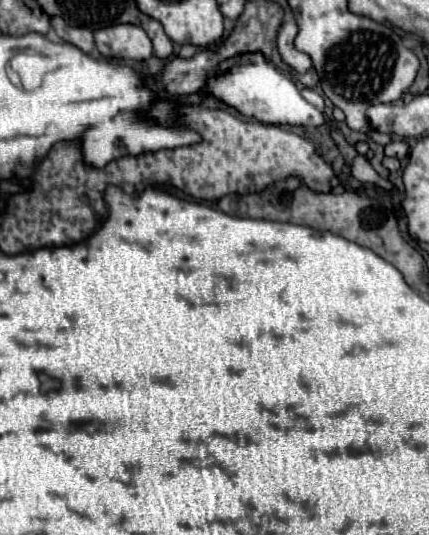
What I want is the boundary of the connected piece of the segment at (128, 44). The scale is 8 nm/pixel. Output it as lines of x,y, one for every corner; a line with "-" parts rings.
131,23
95,31
95,47
103,57
111,59
121,59
125,55
127,59
149,59
153,53
147,33

